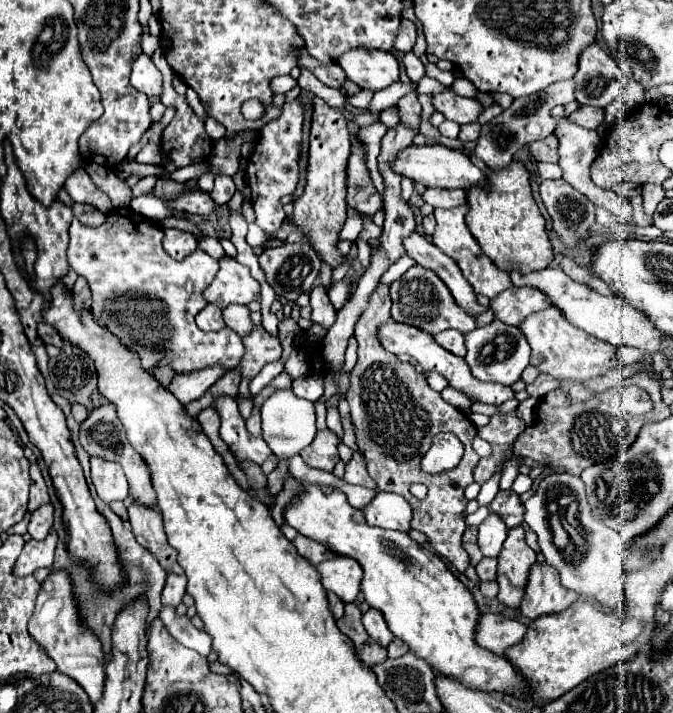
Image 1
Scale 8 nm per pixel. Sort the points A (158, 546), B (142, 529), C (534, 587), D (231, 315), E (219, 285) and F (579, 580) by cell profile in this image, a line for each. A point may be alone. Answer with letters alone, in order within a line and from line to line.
A B
C
D
E
F

